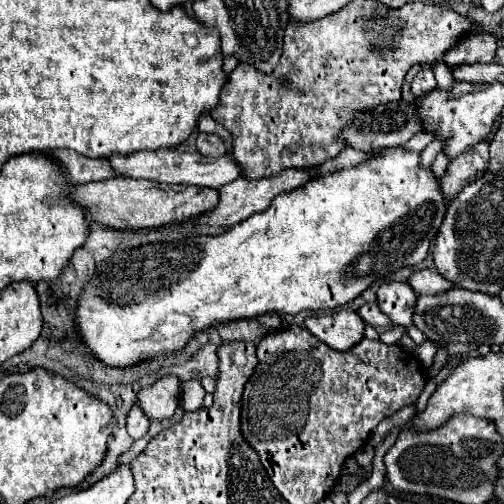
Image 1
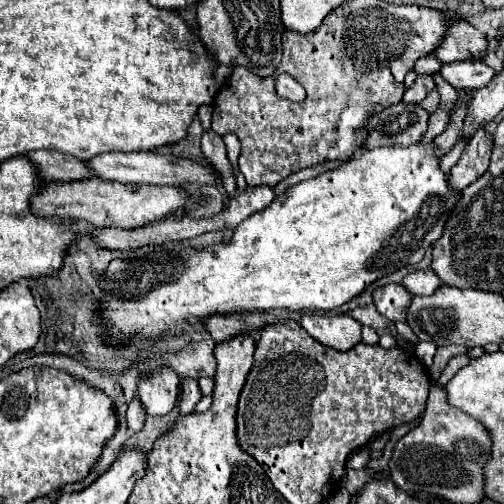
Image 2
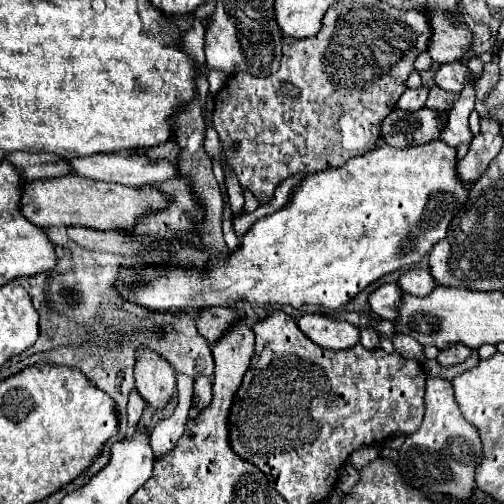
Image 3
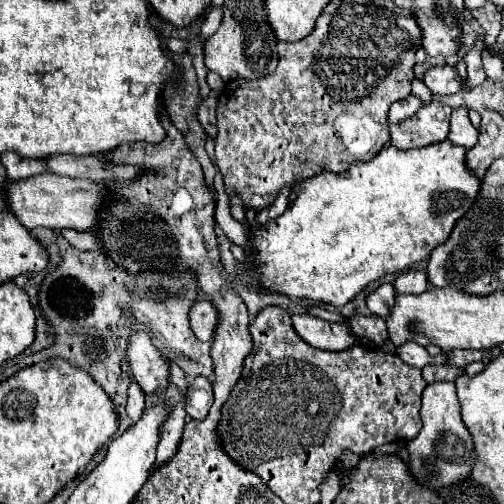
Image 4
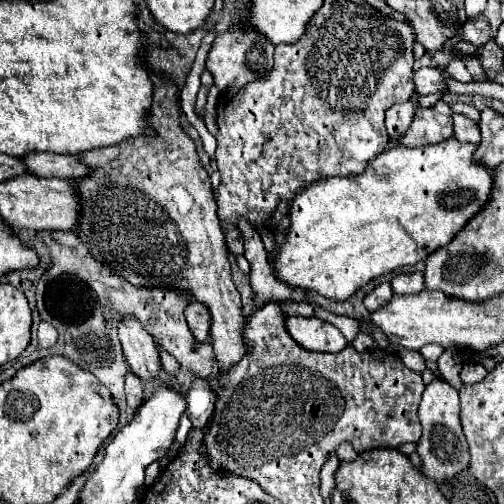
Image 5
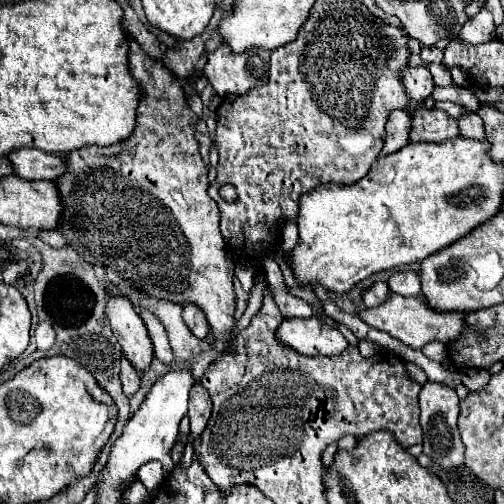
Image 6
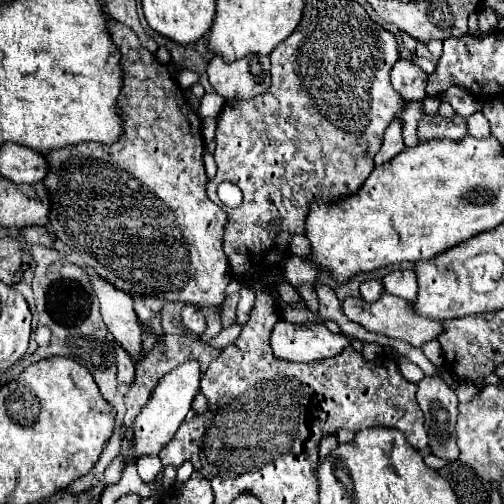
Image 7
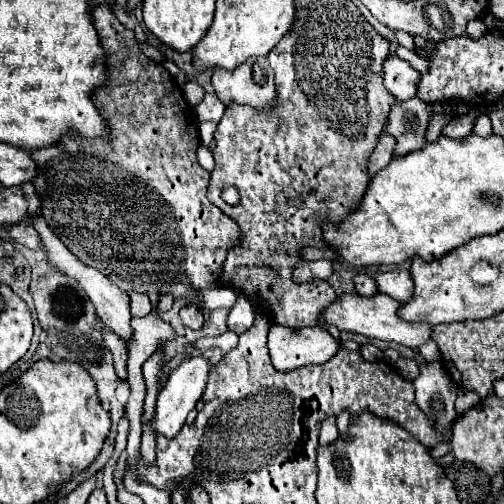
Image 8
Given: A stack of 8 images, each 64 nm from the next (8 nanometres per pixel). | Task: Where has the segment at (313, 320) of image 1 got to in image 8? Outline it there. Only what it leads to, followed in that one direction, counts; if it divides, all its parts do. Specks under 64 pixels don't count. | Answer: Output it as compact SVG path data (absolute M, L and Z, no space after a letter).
M272 324L268 332L270 360L278 372L292 372L308 364L324 364L338 348L340 342L336 342L328 330L316 326L296 330Z

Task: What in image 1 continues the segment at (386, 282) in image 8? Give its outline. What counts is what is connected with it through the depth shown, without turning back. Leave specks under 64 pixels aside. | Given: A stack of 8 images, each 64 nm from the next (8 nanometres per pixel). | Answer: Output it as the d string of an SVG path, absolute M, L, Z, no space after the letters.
M426 268L426 270L416 270L410 278L408 278L408 286L416 292L416 294L440 294L452 288L452 284L448 284L438 272L436 268Z

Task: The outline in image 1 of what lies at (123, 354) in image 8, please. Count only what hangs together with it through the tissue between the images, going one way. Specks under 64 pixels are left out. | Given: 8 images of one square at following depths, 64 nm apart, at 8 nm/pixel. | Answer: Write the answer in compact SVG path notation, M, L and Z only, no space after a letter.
M134 404L134 408L128 412L128 434L132 438L142 438L146 432L148 432L148 418L146 414L142 412L142 408L138 404Z

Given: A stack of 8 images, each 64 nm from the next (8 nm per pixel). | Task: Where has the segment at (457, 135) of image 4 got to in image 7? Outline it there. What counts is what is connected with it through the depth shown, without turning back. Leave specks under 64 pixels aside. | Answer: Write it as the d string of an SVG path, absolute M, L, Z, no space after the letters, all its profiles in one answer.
M472 114L466 118L468 120L468 134L474 138L488 138L490 134L490 124L482 114Z

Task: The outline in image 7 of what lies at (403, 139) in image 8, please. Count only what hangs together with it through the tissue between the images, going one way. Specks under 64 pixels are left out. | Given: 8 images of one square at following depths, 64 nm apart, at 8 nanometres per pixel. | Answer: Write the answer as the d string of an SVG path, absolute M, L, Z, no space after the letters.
M418 100L406 102L406 106L400 112L400 122L402 122L402 136L404 136L404 146L412 148L420 142L418 138L418 122L422 120L424 110Z

